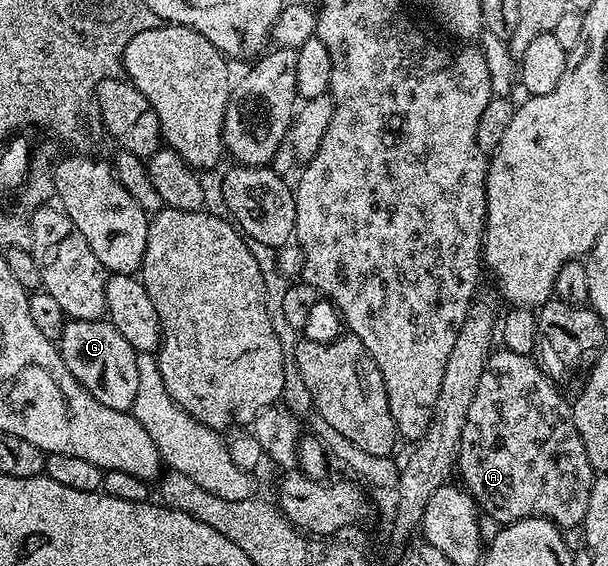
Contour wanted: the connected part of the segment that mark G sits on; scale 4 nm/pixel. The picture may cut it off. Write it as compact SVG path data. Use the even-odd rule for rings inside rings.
M106 318L97 321L68 319L61 337L57 341L57 346L69 373L73 373L75 380L90 395L97 397L97 401L101 401L101 405L109 405L109 409L118 411L130 411L133 397L137 397L137 352L129 345L129 341L125 341L125 337L121 337L121 333L117 333L117 329L110 321Z

